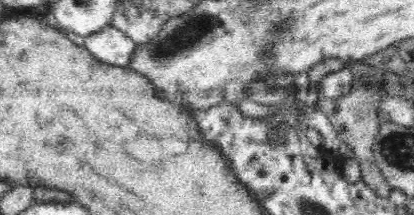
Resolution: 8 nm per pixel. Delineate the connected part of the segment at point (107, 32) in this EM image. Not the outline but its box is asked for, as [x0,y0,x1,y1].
[84,26,137,67]

